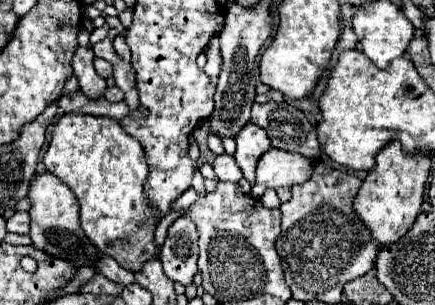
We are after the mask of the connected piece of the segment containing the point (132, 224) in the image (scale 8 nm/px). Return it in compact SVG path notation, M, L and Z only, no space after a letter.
M85 113L63 115L53 127L53 137L43 157L43 163L47 171L59 177L65 185L69 185L75 197L79 199L81 227L103 255L111 255L123 269L129 269L133 273L137 273L145 261L157 259L159 249L153 243L153 233L157 223L147 207L145 191L143 191L143 183L147 179L149 167L145 163L145 153L139 141L123 133L119 121L111 117L95 117Z

